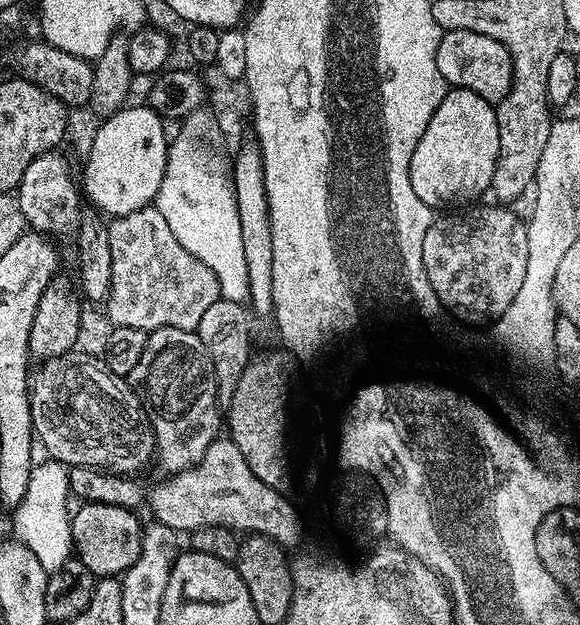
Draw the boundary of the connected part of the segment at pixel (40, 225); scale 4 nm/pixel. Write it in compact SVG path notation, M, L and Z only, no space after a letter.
M60 153L40 155L30 165L26 165L24 176L18 188L21 209L27 226L33 232L41 232L45 236L64 235L75 228L82 219L80 213L81 192L76 192L76 183L68 172L68 163Z

